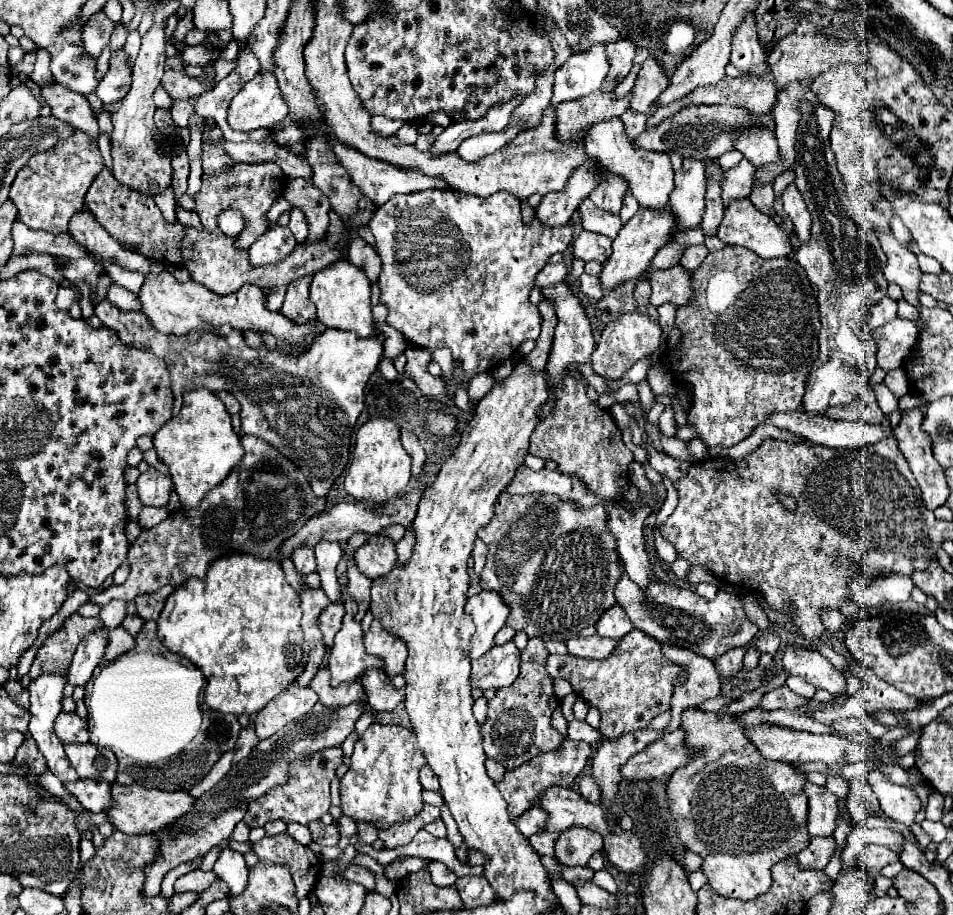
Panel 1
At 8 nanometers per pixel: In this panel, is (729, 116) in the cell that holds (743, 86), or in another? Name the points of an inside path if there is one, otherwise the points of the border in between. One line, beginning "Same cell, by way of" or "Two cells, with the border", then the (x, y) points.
Two cells, with the border (675, 115), (684, 107), (693, 104), (729, 105), (748, 110), (750, 113), (755, 114), (755, 116), (767, 116), (768, 113), (771, 113)

